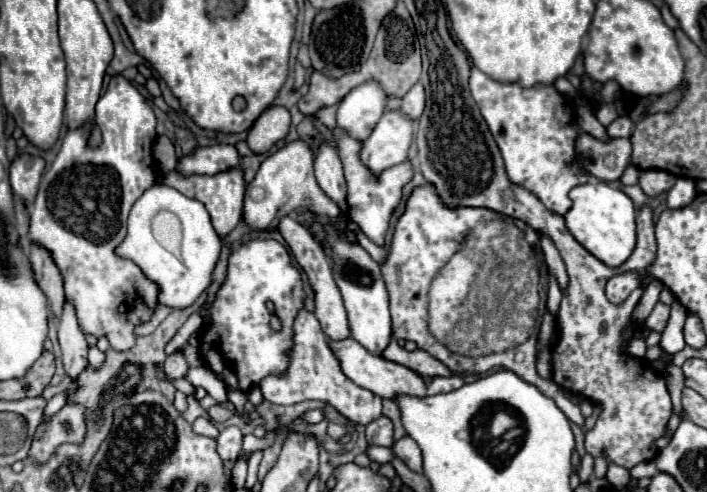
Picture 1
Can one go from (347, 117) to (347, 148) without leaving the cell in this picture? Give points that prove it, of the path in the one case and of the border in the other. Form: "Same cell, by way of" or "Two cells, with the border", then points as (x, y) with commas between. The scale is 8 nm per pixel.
Two cells, with the border (337, 127), (340, 130), (343, 130), (347, 135), (349, 135), (350, 138), (357, 139), (358, 142), (362, 143)

